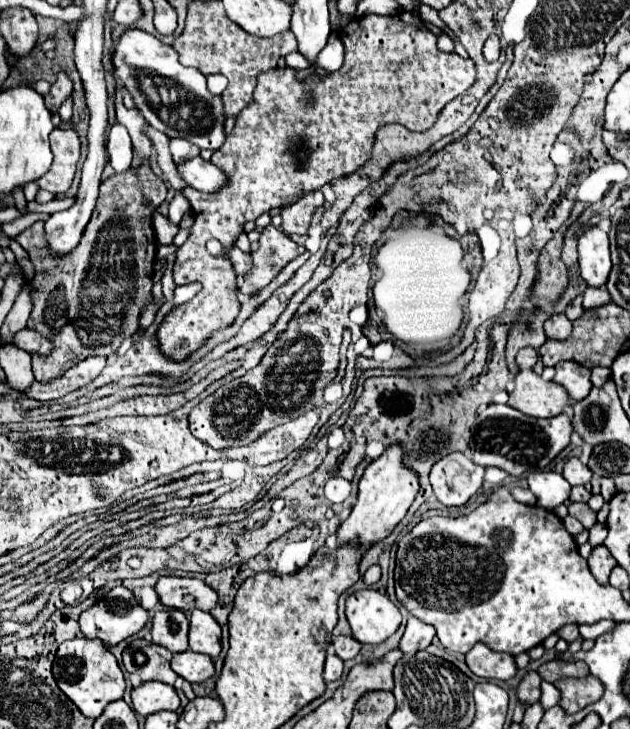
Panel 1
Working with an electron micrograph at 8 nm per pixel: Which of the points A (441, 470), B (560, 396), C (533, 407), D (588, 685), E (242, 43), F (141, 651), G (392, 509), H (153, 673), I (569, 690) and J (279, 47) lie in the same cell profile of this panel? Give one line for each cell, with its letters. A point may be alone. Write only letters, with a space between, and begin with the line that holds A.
A
B C
D I
E J
F H
G

